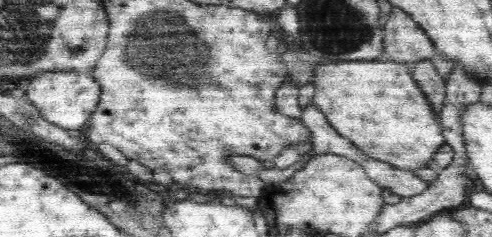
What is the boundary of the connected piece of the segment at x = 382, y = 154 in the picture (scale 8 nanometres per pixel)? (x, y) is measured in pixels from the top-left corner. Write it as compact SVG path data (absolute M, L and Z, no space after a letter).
M377 58L339 62L326 62L310 69L316 86L313 104L321 109L333 129L375 161L384 161L413 173L415 170L432 166L434 155L446 141L443 137L440 115L431 109L431 103L427 101L425 93L410 73L410 65L395 62L391 58L383 61Z

